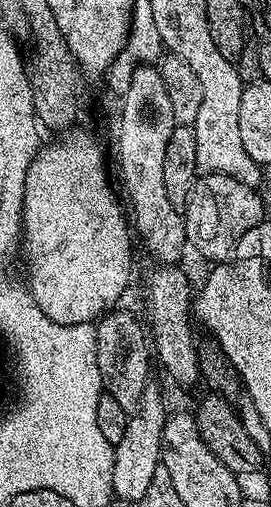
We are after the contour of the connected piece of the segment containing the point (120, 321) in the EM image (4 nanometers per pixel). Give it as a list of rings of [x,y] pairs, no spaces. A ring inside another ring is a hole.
[[[113,309],[101,315],[98,322],[95,324],[96,344],[98,345],[98,373],[100,374],[100,376],[102,377],[102,381],[104,382],[104,391],[106,392],[106,394],[108,394],[110,397],[114,397],[114,401],[118,401],[118,405],[122,405],[122,409],[124,411],[131,413],[136,410],[136,407],[142,401],[142,393],[144,392],[145,388],[150,385],[150,379],[148,379],[148,355],[150,359],[150,343],[149,340],[146,338],[146,331],[145,328],[142,326],[142,323],[142,328],[140,328],[139,321],[136,320],[130,312],[120,310],[121,309]]]

